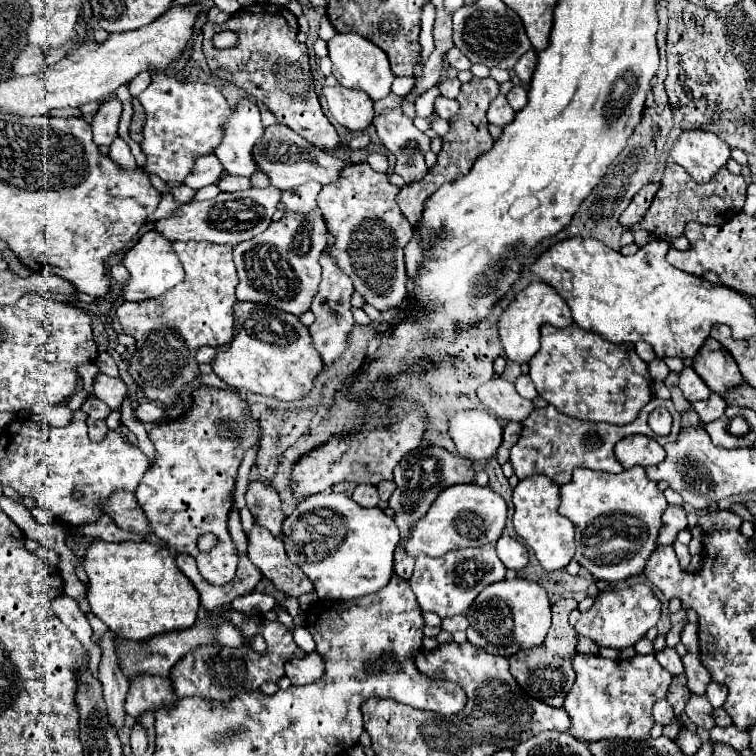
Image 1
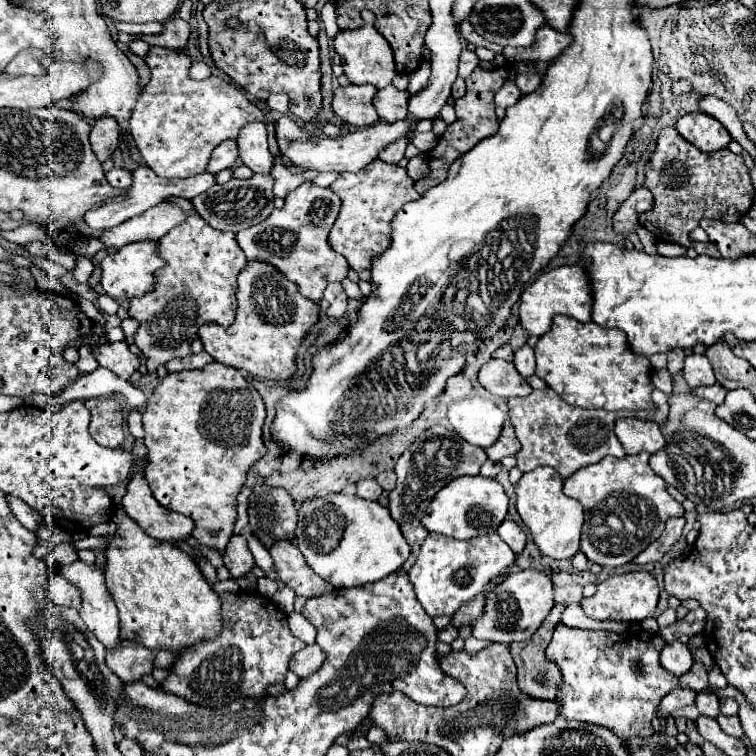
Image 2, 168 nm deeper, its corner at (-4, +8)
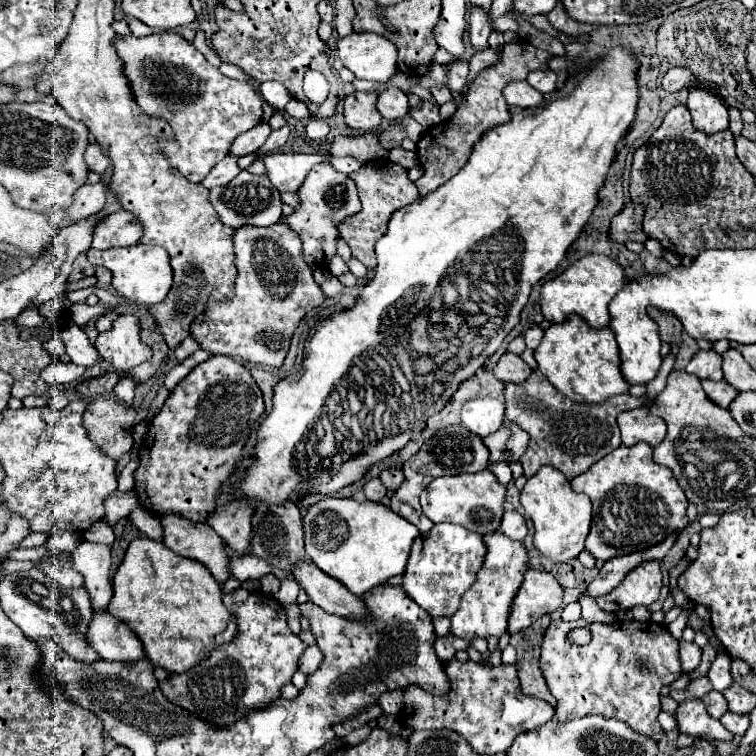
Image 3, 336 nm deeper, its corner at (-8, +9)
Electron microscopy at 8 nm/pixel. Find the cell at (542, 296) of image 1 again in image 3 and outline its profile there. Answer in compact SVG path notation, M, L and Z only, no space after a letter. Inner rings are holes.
M591 254L591 256L577 260L573 266L569 266L557 278L547 280L541 288L541 296L539 296L537 304L541 308L543 318L551 324L563 322L569 314L579 314L593 328L605 328L609 324L607 304L623 286L625 286L625 276L621 272L621 266L607 256L593 256Z

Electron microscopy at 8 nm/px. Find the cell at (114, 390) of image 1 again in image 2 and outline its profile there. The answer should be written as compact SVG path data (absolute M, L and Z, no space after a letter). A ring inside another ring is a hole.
M105 341L103 345L95 345L91 349L99 365L115 371L121 379L129 379L141 365L139 357L129 351L127 341L117 341L117 343Z

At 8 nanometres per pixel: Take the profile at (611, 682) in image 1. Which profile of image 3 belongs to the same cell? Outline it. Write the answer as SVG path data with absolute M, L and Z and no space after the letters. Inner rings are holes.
M557 618L551 622L541 644L541 672L551 694L557 698L555 718L559 722L567 722L575 716L599 714L603 718L621 720L635 732L659 742L665 736L657 722L657 714L661 710L659 692L683 674L677 640L665 626L651 620L619 620L613 624L587 624L593 640L587 646L573 646L567 642L567 632L577 626L583 626L583 620L565 622ZM639 660L647 662L645 670L635 666Z

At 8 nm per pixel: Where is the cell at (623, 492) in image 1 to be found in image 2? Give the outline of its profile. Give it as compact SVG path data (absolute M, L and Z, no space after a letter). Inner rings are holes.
M649 453L627 455L625 459L605 457L599 463L583 467L565 479L563 493L581 501L585 509L581 551L591 563L603 567L621 567L633 561L649 543L653 543L663 533L667 519L681 517L685 513L683 505L679 505L667 493L667 483L649 467ZM595 505L611 505L611 513L623 521L623 529L611 531L605 525L603 515L591 515Z

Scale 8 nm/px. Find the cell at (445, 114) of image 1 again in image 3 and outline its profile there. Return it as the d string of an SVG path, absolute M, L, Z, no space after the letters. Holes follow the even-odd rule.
M465 58L459 62L453 62L449 68L449 90L461 92L465 88L467 76L469 76L469 62Z

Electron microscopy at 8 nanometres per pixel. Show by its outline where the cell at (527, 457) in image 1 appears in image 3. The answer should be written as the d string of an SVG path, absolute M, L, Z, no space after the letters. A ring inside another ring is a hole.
M535 370L525 384L507 384L505 386L505 418L515 422L519 428L523 428L529 436L529 448L521 456L521 464L525 470L525 476L531 478L541 466L549 464L561 470L569 480L583 474L589 466L599 462L603 456L613 452L621 446L621 436L617 428L617 414L623 410L633 410L637 406L651 406L653 400L647 396L635 398L631 394L619 394L609 400L605 400L599 406L589 404L577 404L569 408L567 412L561 410L563 396L553 388L553 384Z

